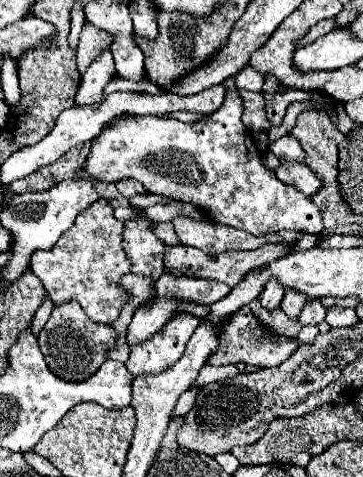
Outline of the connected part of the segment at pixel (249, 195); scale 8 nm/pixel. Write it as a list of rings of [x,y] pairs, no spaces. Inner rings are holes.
[[[234,78],[224,80],[228,90],[224,104],[214,114],[196,124],[184,124],[173,118],[158,116],[120,116],[92,140],[92,150],[86,160],[86,172],[102,182],[118,182],[122,178],[136,178],[148,194],[160,194],[172,200],[194,202],[206,216],[218,224],[234,226],[250,234],[270,234],[276,230],[300,230],[306,234],[322,232],[322,216],[318,206],[294,186],[280,182],[272,170],[262,164],[262,154],[252,140],[252,134],[242,124],[242,100],[236,94]]]

